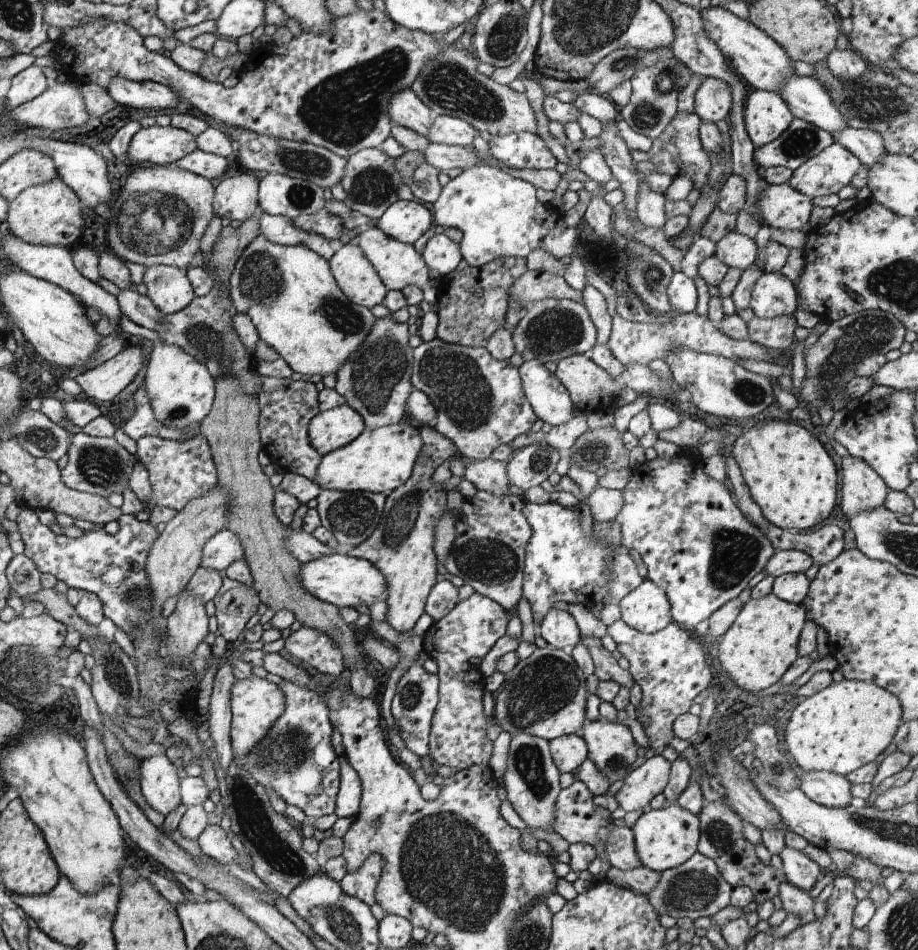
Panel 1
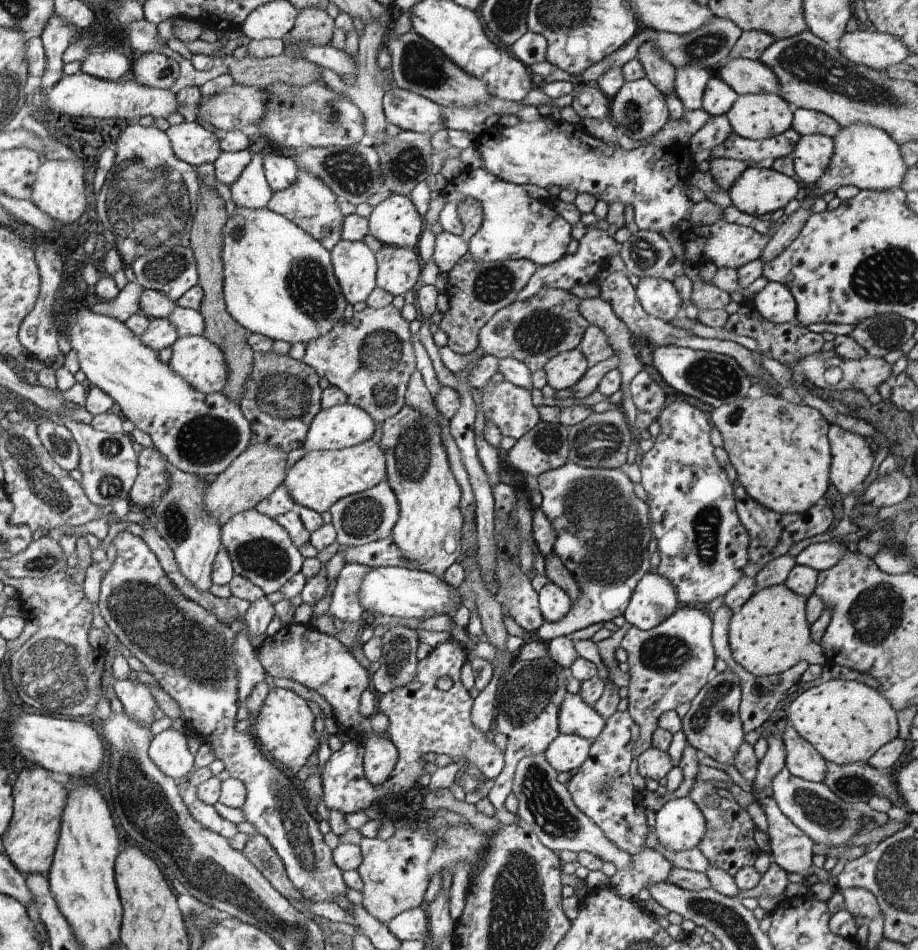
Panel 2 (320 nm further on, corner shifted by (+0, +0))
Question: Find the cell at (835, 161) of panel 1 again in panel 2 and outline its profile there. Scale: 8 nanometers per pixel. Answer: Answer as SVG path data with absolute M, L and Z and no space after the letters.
M823 134L800 135L792 152L795 173L806 184L814 184L825 173L833 151L833 138Z

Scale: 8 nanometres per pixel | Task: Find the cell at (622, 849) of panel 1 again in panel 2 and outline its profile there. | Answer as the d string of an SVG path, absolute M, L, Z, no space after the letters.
M649 847L631 857L631 868L616 871L610 879L610 888L628 900L636 900L638 892L646 885L666 881L674 868L662 853Z

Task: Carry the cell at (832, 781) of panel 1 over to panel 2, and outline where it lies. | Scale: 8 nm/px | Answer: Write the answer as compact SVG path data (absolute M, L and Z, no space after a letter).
M788 722L783 732L783 743L787 750L785 767L794 777L800 777L807 781L823 783L827 763L822 755L804 740L793 726Z

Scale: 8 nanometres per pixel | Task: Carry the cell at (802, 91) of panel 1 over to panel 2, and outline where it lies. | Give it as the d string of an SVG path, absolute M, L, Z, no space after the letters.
M733 58L718 67L716 72L738 95L761 92L779 94L775 74L758 59Z

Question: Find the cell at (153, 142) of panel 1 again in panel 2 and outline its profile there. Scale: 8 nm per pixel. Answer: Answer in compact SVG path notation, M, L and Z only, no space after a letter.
M184 121L166 130L179 159L195 167L214 162L224 152L216 132L211 132L196 121Z

